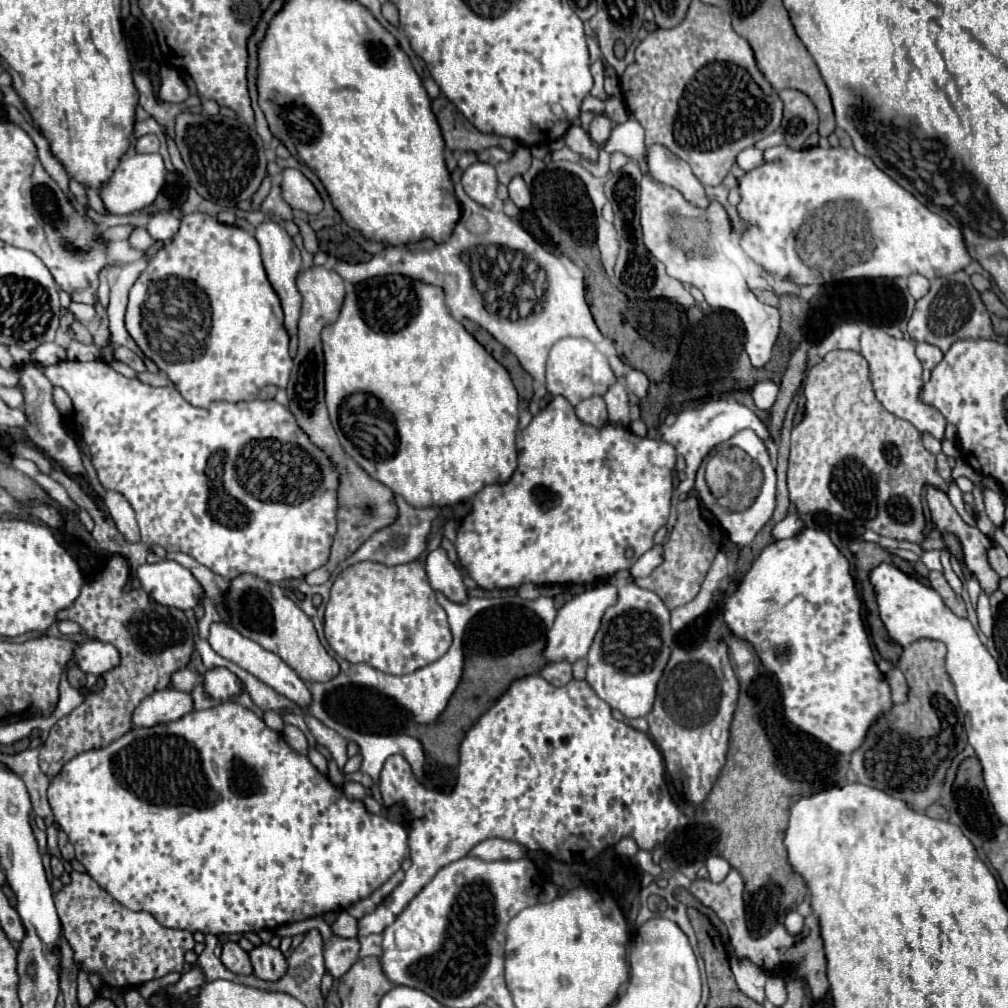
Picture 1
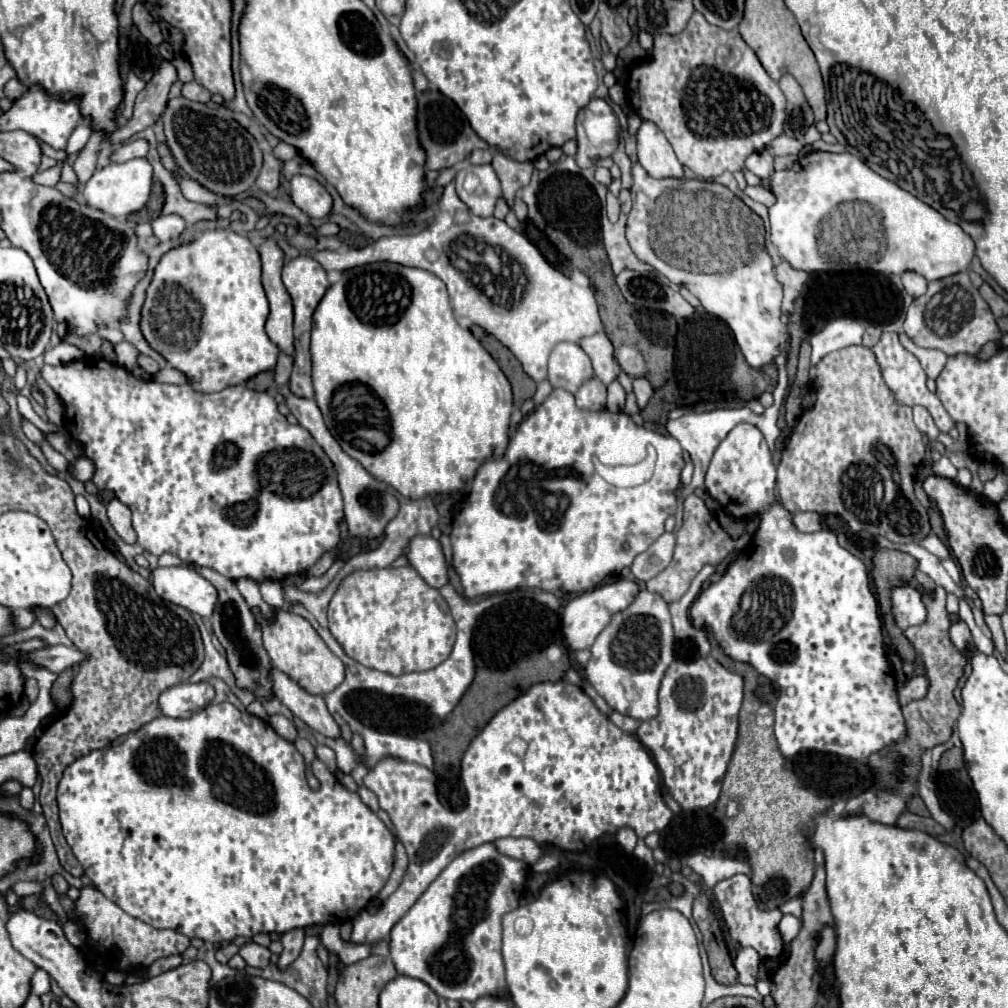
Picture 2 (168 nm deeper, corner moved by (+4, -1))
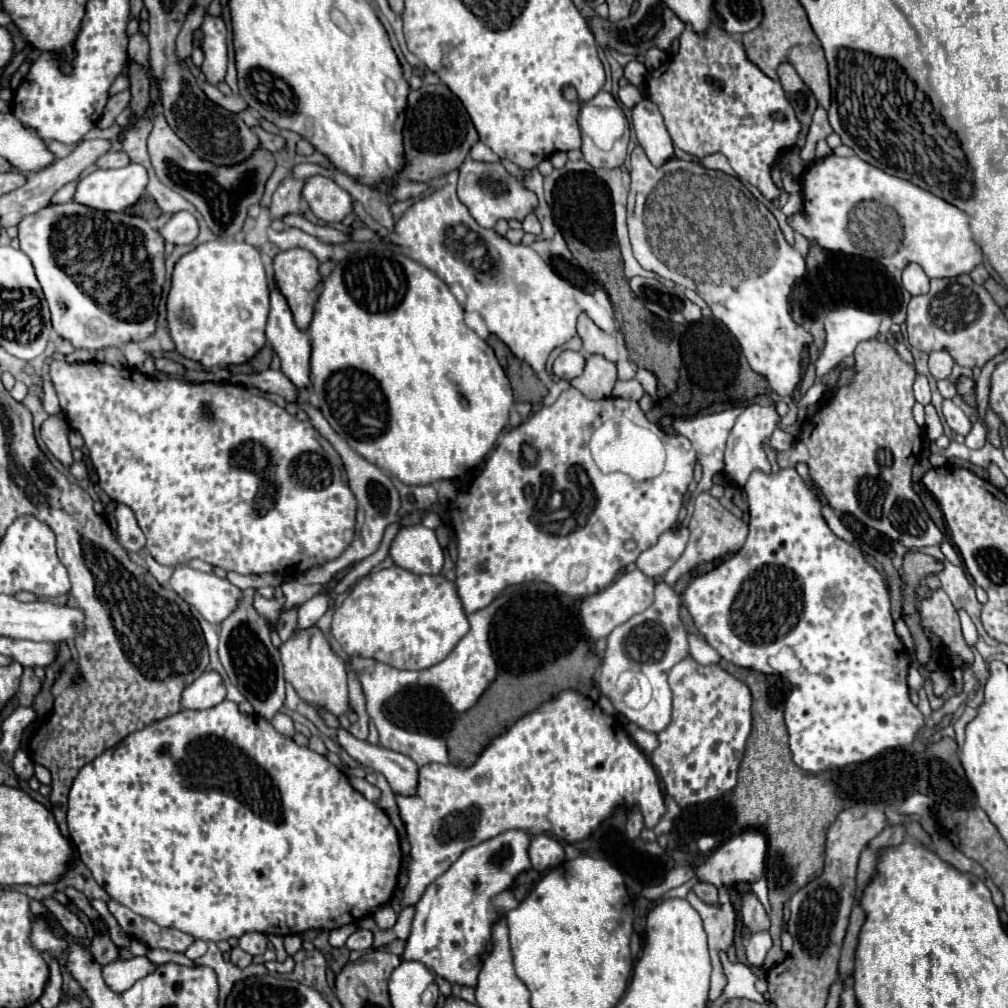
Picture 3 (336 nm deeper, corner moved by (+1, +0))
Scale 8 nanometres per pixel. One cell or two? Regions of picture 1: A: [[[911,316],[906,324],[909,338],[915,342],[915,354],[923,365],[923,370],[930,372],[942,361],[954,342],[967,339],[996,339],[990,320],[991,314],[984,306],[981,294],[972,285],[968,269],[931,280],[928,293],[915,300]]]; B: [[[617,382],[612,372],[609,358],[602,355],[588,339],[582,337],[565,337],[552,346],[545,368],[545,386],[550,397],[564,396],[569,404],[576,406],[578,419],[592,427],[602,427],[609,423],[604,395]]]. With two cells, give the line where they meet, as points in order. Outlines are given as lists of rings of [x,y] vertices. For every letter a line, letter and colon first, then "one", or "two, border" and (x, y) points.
A: two, border (915, 344), (918, 342), (934, 344), (944, 353)
B: two, border (603, 396), (592, 395), (574, 405)

